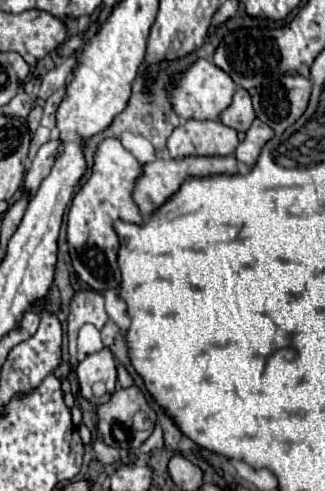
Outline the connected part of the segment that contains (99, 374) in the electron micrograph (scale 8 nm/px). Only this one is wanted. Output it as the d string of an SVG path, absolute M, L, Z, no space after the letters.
M102 348L100 352L88 354L78 364L76 376L80 382L80 394L88 398L92 404L98 404L100 398L94 398L94 392L92 392L94 382L102 380L108 392L112 392L116 386L116 362L114 362L114 354L110 352L110 348Z

